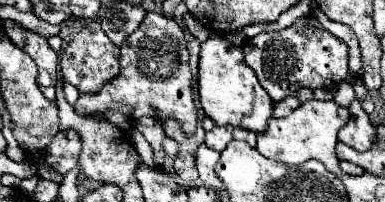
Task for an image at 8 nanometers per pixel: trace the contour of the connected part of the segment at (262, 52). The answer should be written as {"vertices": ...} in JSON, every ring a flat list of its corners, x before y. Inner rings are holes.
{"vertices":[[303,16,293,22,293,26,279,32,261,32,243,44,245,62,251,66,269,92,273,102,283,100,287,94,299,88,317,86,337,86,347,78,347,44,329,34,313,16]]}

